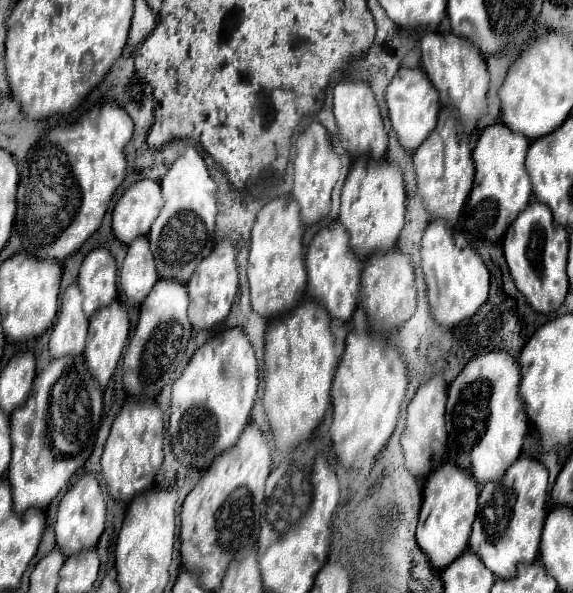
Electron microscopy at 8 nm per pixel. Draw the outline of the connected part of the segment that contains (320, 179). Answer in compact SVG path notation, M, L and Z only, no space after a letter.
M312 122L304 128L304 132L296 140L296 158L294 158L294 188L292 188L292 198L300 206L300 216L306 226L318 222L324 218L330 210L330 194L332 188L338 180L338 170L340 170L340 158L332 148L330 136L326 128L318 122Z

